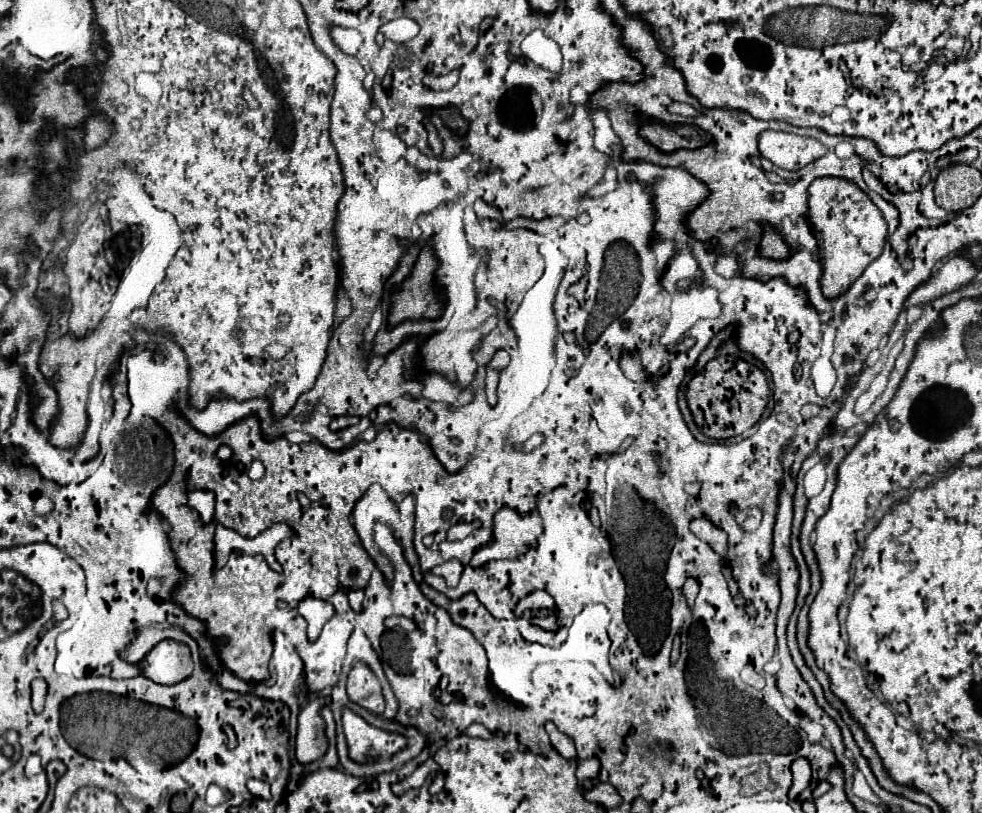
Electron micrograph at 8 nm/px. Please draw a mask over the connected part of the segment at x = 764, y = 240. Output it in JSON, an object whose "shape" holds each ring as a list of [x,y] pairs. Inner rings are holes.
{"shape":[[[763,226],[763,236],[759,240],[759,256],[771,260],[787,260],[791,256],[791,248],[783,240],[783,236],[777,234],[777,230]]]}

